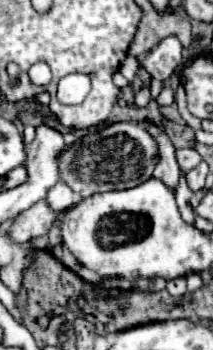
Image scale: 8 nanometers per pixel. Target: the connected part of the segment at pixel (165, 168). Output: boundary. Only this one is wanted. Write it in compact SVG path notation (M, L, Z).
M144 122L142 124L148 134L152 134L152 138L156 138L158 142L158 164L154 168L154 178L162 180L164 184L168 184L170 188L176 186L178 182L178 176L180 176L180 166L176 162L176 156L174 156L174 146L168 138L168 134L164 132L162 126L154 124L154 122Z

